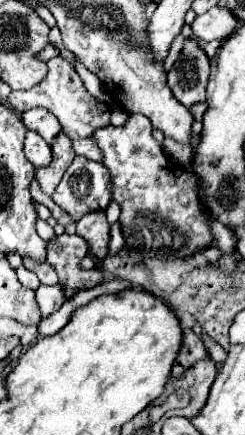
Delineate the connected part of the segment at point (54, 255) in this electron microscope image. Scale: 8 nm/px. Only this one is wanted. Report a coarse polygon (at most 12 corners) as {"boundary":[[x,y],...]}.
{"boundary":[[63,233],[47,247],[64,299],[92,289],[104,275],[80,269],[88,243]]}

